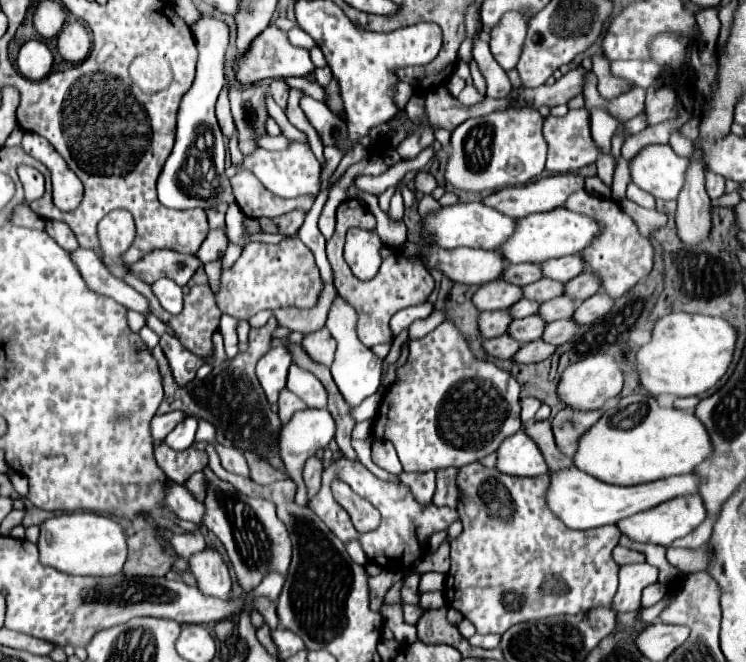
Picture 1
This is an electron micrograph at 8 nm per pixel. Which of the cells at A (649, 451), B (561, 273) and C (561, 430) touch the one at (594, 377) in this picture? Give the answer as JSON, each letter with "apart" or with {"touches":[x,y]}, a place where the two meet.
{"A":{"touches":[608,402]},"B":"apart","C":{"touches":[582,411]}}

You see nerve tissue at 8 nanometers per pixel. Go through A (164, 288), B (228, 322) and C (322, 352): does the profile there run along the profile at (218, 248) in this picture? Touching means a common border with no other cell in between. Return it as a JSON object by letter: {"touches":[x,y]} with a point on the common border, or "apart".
{"A":"apart","B":"apart","C":"apart"}

